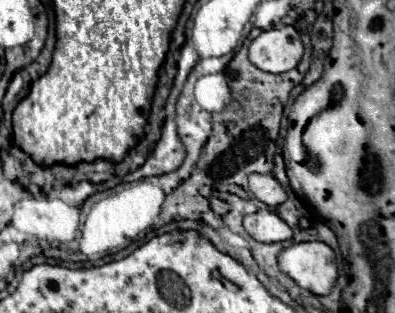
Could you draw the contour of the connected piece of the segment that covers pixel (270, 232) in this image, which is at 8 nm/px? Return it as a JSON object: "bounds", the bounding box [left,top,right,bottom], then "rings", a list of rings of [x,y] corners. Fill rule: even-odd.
{"bounds":[244,210,292,242],"rings":[[[258,210],[244,216],[246,232],[258,242],[284,242],[292,240],[290,226],[270,210]]]}

